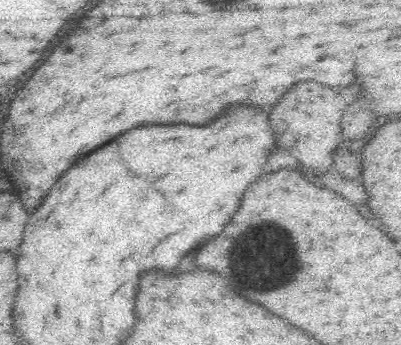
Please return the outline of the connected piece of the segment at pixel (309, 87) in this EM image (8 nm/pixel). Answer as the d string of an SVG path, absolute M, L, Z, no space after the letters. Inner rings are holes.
M317 82L297 84L271 112L271 128L277 142L289 148L293 154L305 158L309 172L313 176L323 176L333 166L333 152L341 144L341 116L349 104L361 96L363 86L353 84L349 88L329 88Z

